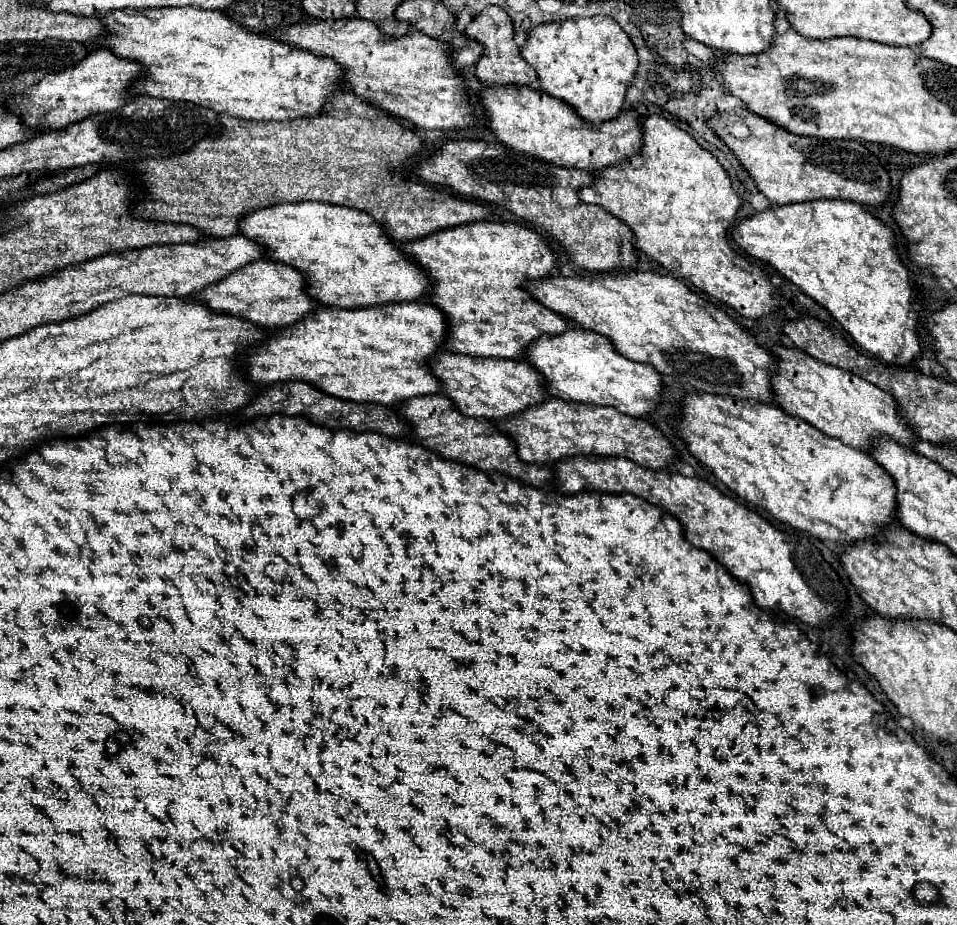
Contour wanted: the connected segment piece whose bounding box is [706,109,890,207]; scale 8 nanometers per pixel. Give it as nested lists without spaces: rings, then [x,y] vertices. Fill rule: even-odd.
[[[748,109],[718,111],[706,123],[736,155],[736,159],[754,179],[758,191],[770,203],[788,205],[816,199],[844,199],[872,207],[880,205],[890,195],[890,179],[886,169],[858,141],[800,137],[772,125]]]

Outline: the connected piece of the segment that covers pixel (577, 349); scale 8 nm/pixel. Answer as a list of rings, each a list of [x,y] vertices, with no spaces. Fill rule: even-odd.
[[[572,327],[560,335],[542,335],[526,349],[524,361],[544,377],[546,393],[562,401],[610,405],[630,417],[646,415],[660,403],[660,373],[652,365],[628,361],[612,349],[608,339],[594,331]]]

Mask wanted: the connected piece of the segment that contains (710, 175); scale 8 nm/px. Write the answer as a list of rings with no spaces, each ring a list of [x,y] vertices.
[[[646,115],[642,119],[642,141],[644,145],[638,155],[632,155],[618,165],[594,171],[594,181],[578,191],[580,201],[600,205],[624,221],[634,235],[632,243],[638,251],[646,253],[678,277],[688,279],[696,289],[736,309],[742,317],[756,319],[774,311],[780,303],[780,297],[776,295],[770,277],[760,267],[748,263],[742,255],[738,255],[726,237],[728,229],[734,225],[732,219],[740,209],[742,199],[732,189],[730,179],[718,159],[702,149],[694,137],[660,115]]]

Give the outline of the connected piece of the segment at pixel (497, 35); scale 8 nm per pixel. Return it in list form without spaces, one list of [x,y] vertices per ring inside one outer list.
[[[496,5],[486,7],[480,15],[476,15],[468,23],[464,33],[484,47],[484,53],[478,59],[476,71],[474,71],[474,75],[482,83],[488,83],[488,85],[528,85],[528,83],[536,81],[536,71],[528,63],[524,63],[520,57],[518,45],[514,43],[512,19],[506,15],[506,11],[502,7],[496,7]]]

